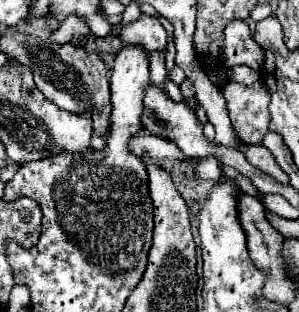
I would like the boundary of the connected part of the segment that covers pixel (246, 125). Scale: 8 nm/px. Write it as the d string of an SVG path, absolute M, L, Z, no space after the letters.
M263 81L253 85L225 83L221 87L227 111L243 143L261 143L269 125L269 91Z

